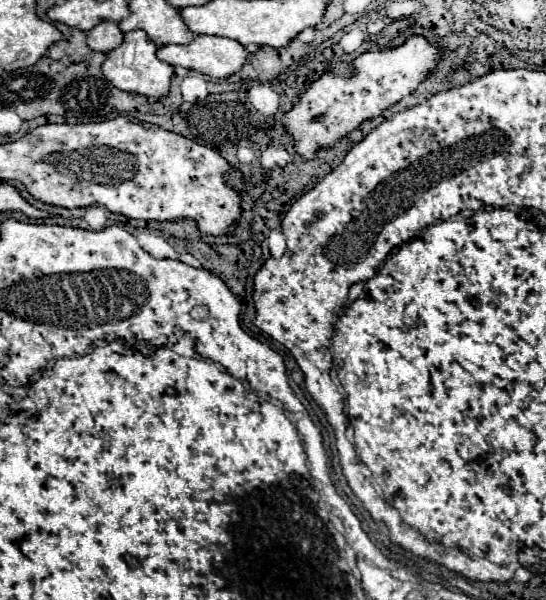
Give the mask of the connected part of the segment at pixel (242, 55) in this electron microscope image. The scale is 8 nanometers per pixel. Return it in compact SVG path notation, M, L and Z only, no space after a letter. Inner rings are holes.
M196 36L186 46L160 46L158 60L170 66L196 70L216 80L224 80L238 72L246 62L246 50L240 42L222 36Z

